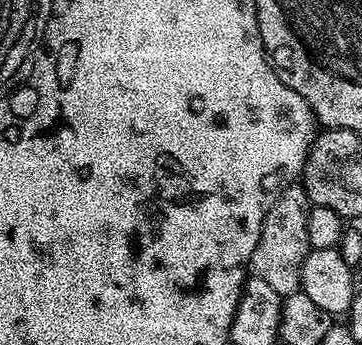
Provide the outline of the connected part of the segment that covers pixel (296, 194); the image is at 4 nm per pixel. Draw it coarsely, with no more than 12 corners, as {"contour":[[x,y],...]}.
{"contour":[[302,183],[275,197],[250,271],[300,291],[312,206]]}

